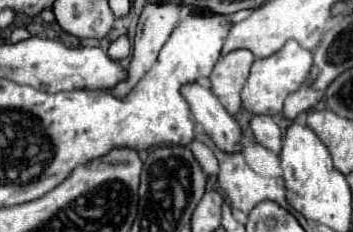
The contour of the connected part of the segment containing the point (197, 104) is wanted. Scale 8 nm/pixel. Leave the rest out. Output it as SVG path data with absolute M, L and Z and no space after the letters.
M199 83L183 85L183 99L187 101L191 115L203 125L205 133L223 151L237 151L241 139L241 127L235 117L231 117L219 99Z

